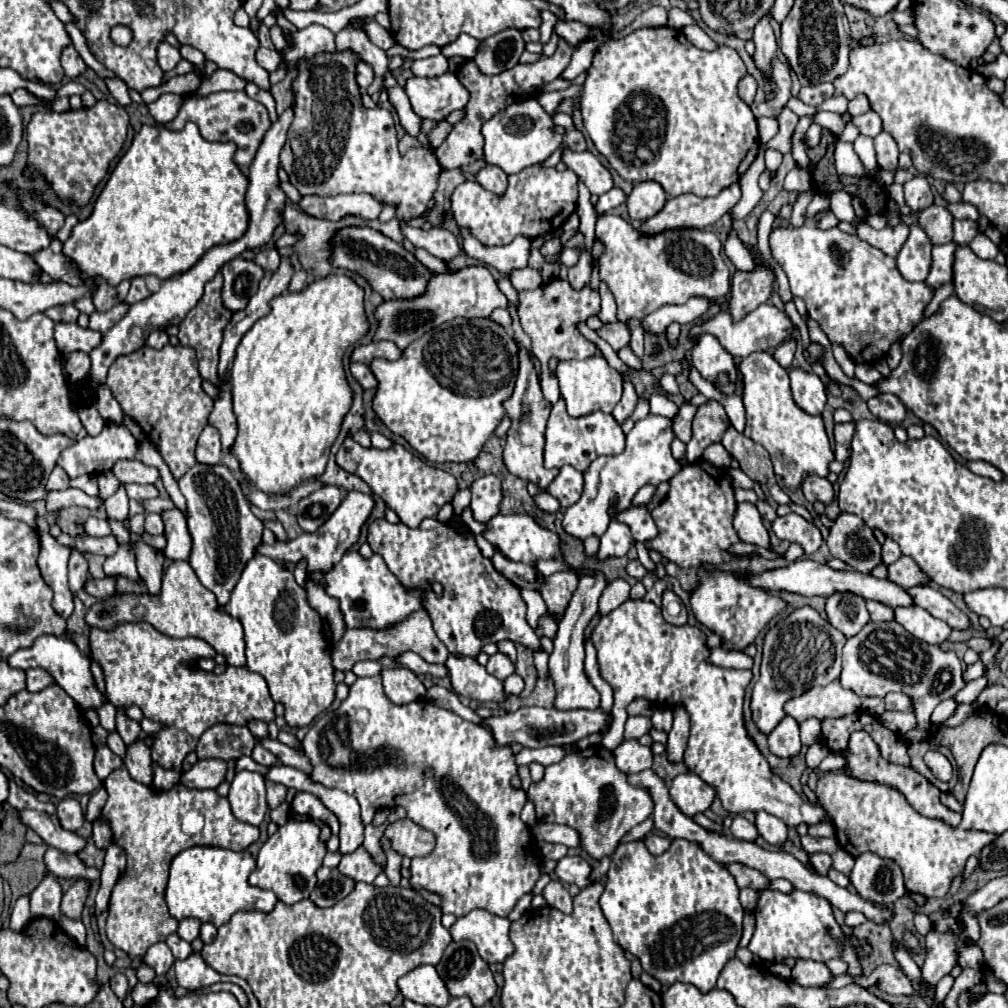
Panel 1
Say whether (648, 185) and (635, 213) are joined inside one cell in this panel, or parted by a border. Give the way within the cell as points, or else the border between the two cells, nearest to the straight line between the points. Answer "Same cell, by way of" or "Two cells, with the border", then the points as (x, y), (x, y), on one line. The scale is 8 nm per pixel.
Same cell, by way of (636, 203)

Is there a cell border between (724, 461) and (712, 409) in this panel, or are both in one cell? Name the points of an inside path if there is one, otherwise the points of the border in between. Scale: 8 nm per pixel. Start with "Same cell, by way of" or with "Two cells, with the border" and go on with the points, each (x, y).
Two cells, with the border (701, 459), (703, 452), (711, 444), (721, 442)

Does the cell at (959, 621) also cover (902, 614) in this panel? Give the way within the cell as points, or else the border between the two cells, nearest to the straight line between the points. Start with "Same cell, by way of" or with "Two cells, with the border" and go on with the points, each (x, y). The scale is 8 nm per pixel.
Two cells, with the border (915, 605), (924, 608), (925, 611), (930, 612), (937, 619), (944, 620), (953, 629)

